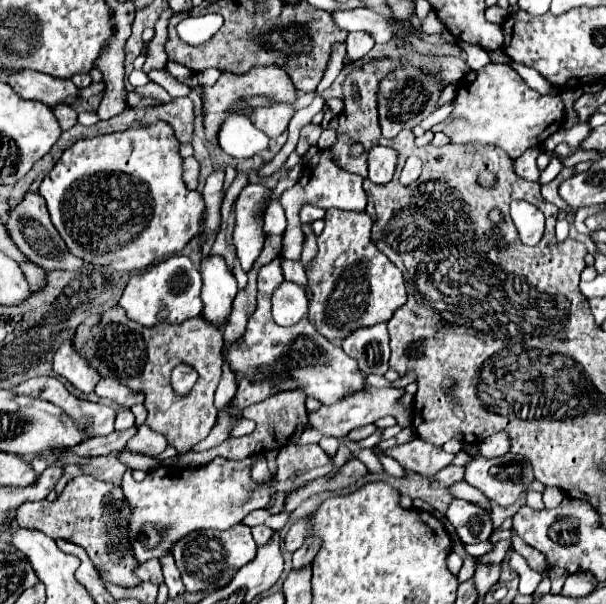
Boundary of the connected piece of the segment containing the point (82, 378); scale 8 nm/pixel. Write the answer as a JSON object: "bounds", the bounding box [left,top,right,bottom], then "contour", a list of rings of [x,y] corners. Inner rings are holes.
{"bounds":[53,340,101,394],"contour":[[[71,340],[63,342],[56,351],[53,357],[53,371],[59,376],[63,376],[65,380],[69,380],[77,390],[81,390],[85,394],[93,392],[93,388],[101,380],[97,370],[91,368],[89,362],[77,354]]]}

